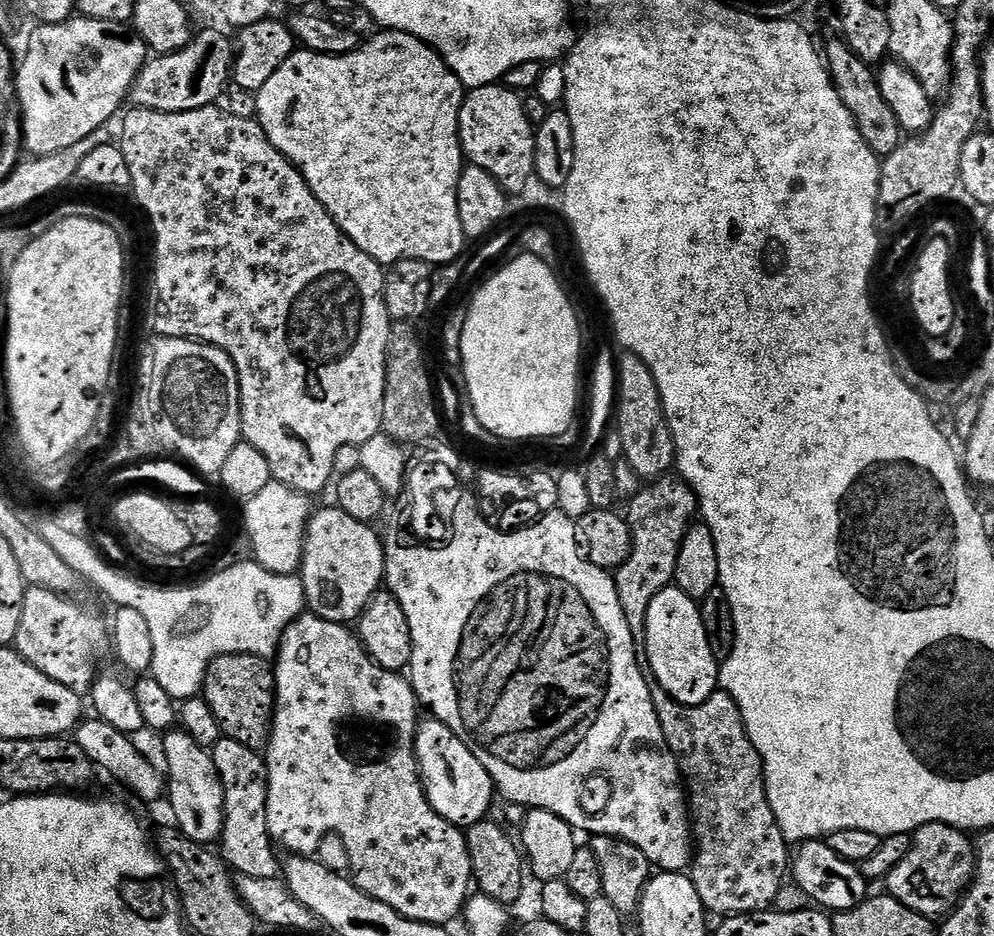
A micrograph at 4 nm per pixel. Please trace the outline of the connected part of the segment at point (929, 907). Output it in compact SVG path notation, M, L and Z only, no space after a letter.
M927 824L911 833L912 845L902 862L886 878L887 895L918 914L943 918L959 904L976 875L976 845L965 829L949 824Z

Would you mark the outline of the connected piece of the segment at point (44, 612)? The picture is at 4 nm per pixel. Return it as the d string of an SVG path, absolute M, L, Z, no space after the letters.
M29 587L24 594L22 622L14 647L21 658L42 670L46 678L54 678L54 682L62 682L62 686L84 694L95 684L100 663L110 656L113 637L109 625L104 625L98 613L75 604L67 595Z

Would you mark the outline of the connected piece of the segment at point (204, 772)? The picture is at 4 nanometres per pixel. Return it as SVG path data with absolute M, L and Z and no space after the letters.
M179 726L163 733L162 740L164 740L165 764L163 767L166 769L166 803L168 802L172 807L172 816L176 819L173 820L175 827L179 828L182 834L186 834L186 838L194 842L205 846L215 845L215 840L217 843L224 834L226 794L222 790L222 778L218 774L218 766L214 766L211 751L198 746L198 742L194 742L194 738L190 738L190 734L186 734Z

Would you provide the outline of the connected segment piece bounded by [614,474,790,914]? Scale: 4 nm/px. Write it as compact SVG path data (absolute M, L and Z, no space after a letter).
M665 474L643 487L628 504L626 519L632 531L632 549L630 558L615 569L614 579L626 626L630 626L634 638L638 670L650 686L662 734L676 756L686 785L696 847L690 865L694 890L698 890L698 898L709 913L762 912L775 905L772 903L784 876L786 880L790 872L790 844L784 839L778 818L774 818L774 810L770 810L762 758L750 742L750 734L746 734L744 719L730 693L718 690L698 706L679 704L654 678L644 645L650 602L676 579L678 550L686 530L697 519L698 501L690 485L676 474Z

